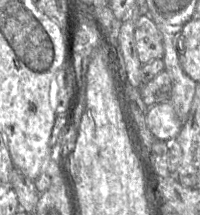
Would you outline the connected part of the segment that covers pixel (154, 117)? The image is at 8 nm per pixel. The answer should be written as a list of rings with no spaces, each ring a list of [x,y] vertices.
[[[171,103],[149,107],[146,122],[154,137],[165,142],[173,142],[183,125]]]

